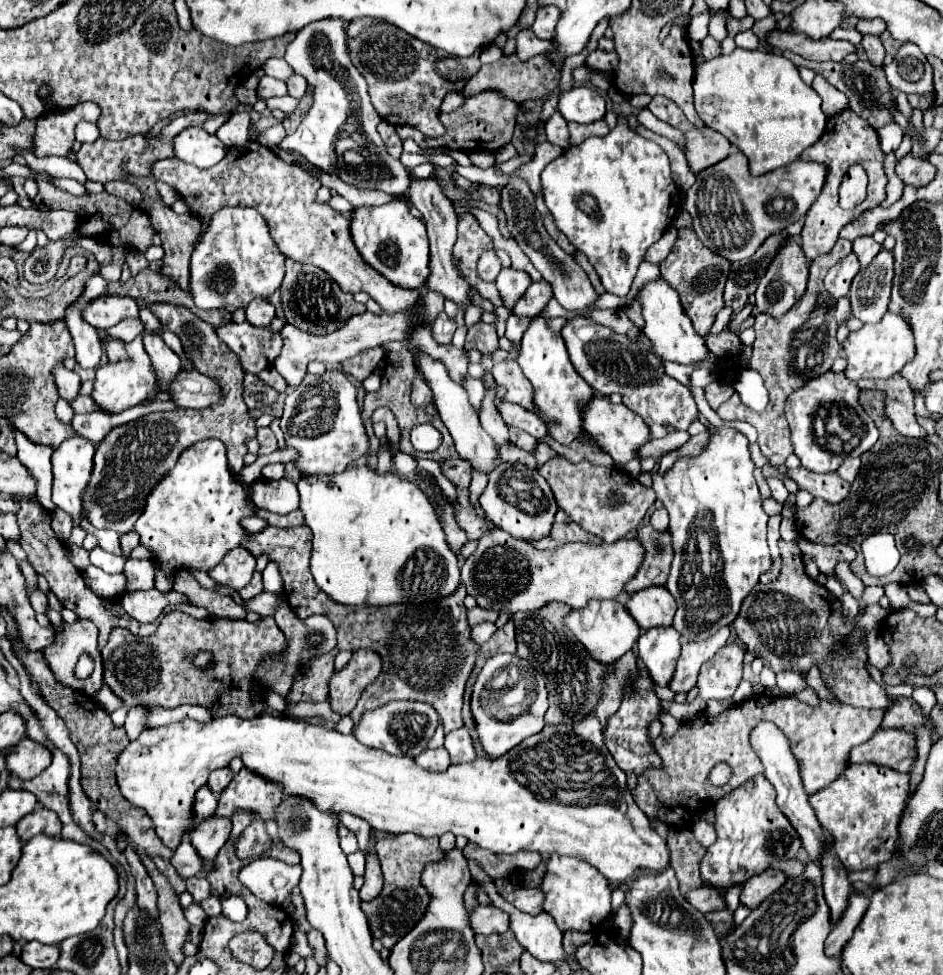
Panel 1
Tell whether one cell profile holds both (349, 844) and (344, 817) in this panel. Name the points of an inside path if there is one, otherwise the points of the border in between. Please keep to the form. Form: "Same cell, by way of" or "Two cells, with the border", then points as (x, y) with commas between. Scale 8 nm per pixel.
Two cells, with the border (340, 824), (347, 826), (355, 834), (355, 837), (357, 837), (357, 839), (359, 840), (358, 844), (360, 847), (360, 851)

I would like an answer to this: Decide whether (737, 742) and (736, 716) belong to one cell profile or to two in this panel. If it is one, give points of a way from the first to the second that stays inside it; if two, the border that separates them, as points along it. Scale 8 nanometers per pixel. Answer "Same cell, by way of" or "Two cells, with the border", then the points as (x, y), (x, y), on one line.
Same cell, by way of (736, 729)

